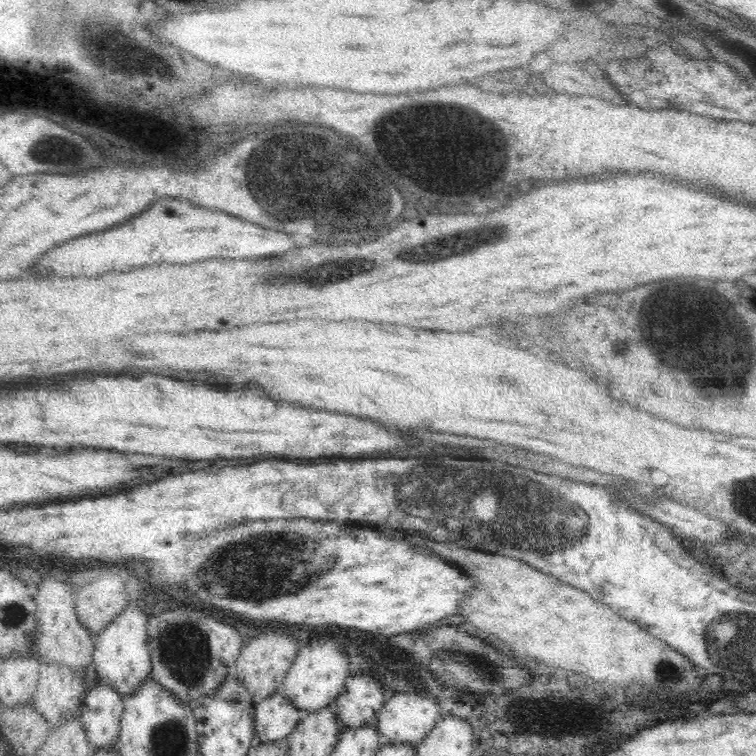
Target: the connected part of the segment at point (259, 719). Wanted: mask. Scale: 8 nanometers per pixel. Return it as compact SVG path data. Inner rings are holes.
M282 690L269 697L258 700L254 708L254 724L257 731L257 743L281 742L292 734L298 721L306 716L298 709Z

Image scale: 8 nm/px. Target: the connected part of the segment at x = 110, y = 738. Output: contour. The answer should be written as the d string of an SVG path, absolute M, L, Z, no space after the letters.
M92 680L80 710L80 719L93 750L117 747L121 734L122 695L114 687Z

